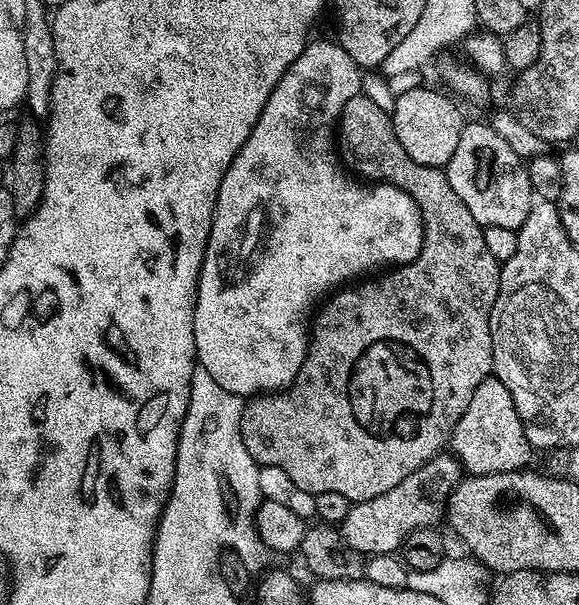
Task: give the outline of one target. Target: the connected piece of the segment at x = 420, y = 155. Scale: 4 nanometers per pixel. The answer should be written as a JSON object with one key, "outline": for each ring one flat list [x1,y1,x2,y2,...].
{"outline":[[415,86,396,97,395,109,390,111,391,123,397,140,401,140,401,148,405,148,405,152,409,152,409,156,413,156,417,164,445,168,449,160,453,160,453,152,461,140,465,117,455,104,456,99,448,97,427,86]]}

